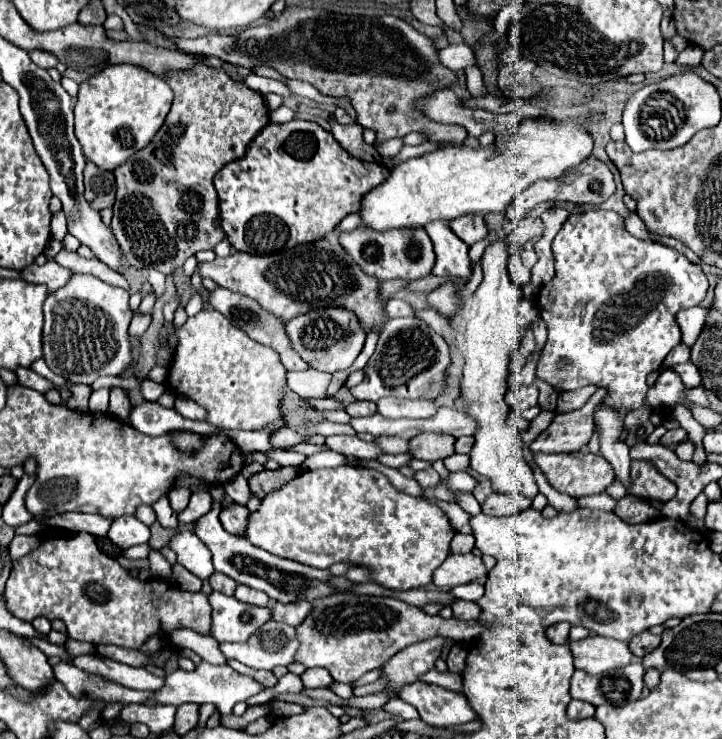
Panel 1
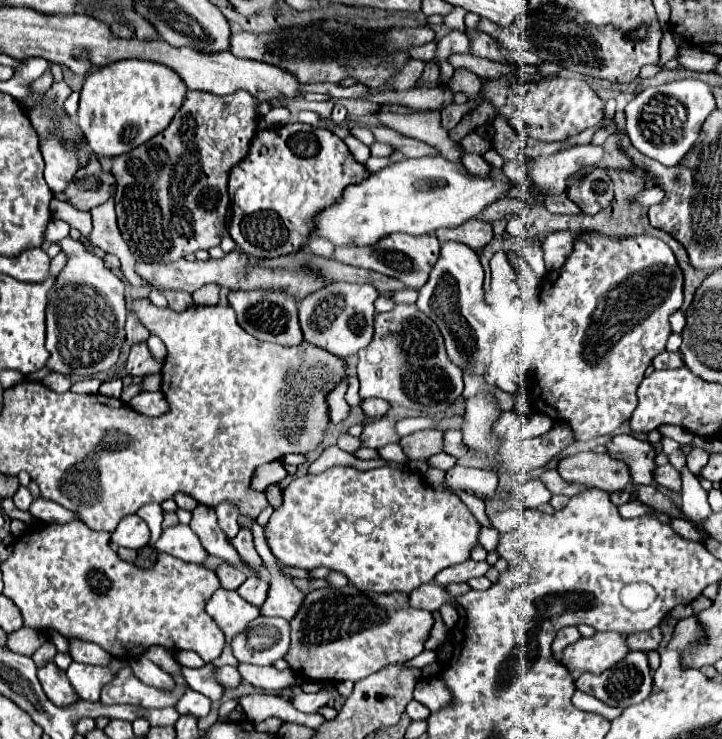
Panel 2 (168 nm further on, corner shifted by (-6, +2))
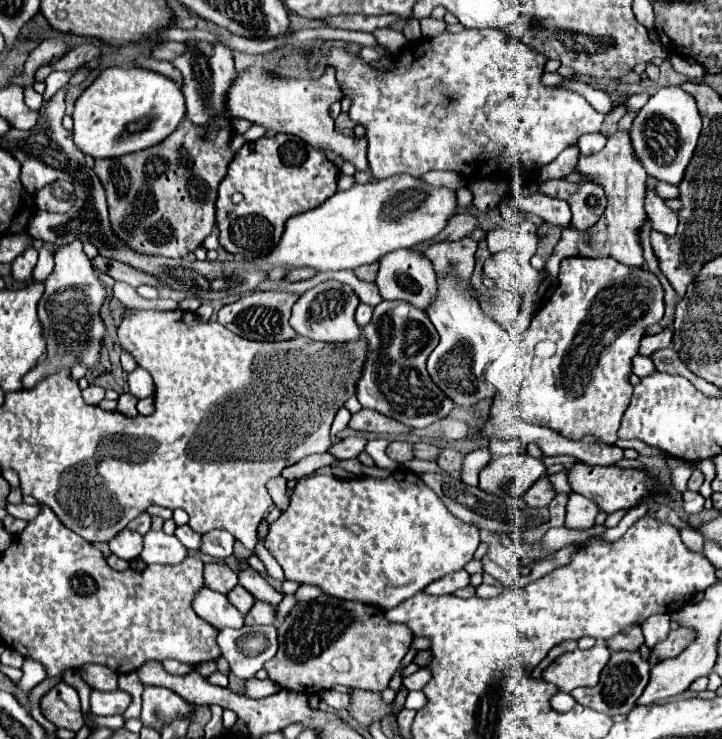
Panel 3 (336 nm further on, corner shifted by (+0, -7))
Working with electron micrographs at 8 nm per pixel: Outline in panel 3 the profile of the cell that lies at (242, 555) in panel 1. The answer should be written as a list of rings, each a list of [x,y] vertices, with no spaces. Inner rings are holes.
[[[183,525],[183,527],[177,527],[175,529],[175,535],[179,537],[179,541],[191,549],[191,551],[199,551],[201,549],[201,533],[193,531],[189,525]]]

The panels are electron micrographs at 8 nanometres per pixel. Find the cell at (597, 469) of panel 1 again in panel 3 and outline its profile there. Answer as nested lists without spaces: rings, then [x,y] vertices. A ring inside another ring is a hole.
[[[575,463],[567,473],[569,485],[575,493],[581,493],[597,503],[597,507],[605,513],[613,513],[619,509],[631,509],[637,505],[647,493],[653,489],[653,479],[647,471],[639,469],[621,469],[621,467],[603,467],[603,465],[587,465],[587,463]]]

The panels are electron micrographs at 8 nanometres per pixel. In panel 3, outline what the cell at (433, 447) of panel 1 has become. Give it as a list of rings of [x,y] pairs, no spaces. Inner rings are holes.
[[[393,441],[387,447],[387,455],[393,461],[397,461],[397,463],[407,463],[407,461],[415,459],[415,455],[413,455],[413,443],[409,443],[409,441]]]

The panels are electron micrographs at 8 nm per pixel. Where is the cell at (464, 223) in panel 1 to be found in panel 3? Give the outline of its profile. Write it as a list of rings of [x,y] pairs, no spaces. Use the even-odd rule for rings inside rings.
[[[467,237],[461,241],[439,241],[431,243],[425,249],[425,255],[431,259],[437,275],[457,275],[465,281],[471,279],[475,269],[477,241]]]

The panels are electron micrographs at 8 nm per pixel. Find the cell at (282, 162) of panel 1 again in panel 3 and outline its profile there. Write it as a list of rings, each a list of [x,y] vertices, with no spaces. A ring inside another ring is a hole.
[[[277,133],[245,143],[219,185],[217,197],[217,229],[219,243],[233,255],[259,259],[275,249],[287,219],[319,207],[337,193],[341,171],[319,149],[289,135]]]

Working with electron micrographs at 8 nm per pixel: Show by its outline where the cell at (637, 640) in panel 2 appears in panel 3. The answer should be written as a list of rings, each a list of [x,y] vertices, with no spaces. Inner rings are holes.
[[[629,627],[623,631],[623,635],[615,635],[607,641],[607,647],[611,651],[639,651],[639,647],[645,643],[641,627]]]

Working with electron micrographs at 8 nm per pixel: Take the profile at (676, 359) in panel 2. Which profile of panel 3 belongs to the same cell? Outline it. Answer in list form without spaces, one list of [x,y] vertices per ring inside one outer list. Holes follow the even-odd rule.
[[[637,355],[635,357],[635,375],[639,377],[647,377],[655,373],[655,363],[651,357],[645,357],[645,355]]]

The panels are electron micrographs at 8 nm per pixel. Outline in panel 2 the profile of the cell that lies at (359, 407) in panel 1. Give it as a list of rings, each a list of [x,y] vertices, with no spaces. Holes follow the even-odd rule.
[[[367,398],[361,402],[361,408],[369,418],[381,418],[389,412],[389,402],[385,402],[381,398]]]

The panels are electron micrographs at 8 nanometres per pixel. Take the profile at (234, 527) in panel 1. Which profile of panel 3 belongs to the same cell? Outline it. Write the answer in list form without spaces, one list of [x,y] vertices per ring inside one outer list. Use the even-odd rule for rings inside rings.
[[[245,565],[239,573],[239,585],[243,585],[251,595],[255,595],[255,599],[261,601],[269,601],[271,605],[279,605],[283,595],[279,591],[275,591],[265,577],[261,577],[255,569],[251,569],[249,565]]]

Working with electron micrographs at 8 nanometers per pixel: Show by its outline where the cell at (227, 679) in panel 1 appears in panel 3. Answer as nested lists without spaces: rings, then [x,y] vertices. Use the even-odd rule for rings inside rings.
[[[91,691],[91,713],[93,715],[119,715],[131,705],[131,695],[117,691]]]

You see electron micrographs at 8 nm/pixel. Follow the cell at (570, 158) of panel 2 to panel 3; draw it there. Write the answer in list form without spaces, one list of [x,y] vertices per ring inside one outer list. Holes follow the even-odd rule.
[[[591,133],[591,135],[582,135],[578,139],[577,146],[583,157],[591,157],[605,147],[605,141],[607,139],[601,133]]]

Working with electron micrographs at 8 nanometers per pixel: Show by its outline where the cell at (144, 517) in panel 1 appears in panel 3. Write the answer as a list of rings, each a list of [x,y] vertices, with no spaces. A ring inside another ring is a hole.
[[[141,513],[139,517],[135,517],[135,519],[127,525],[127,529],[139,531],[141,535],[145,535],[145,533],[151,529],[151,517],[149,517],[149,513]]]

